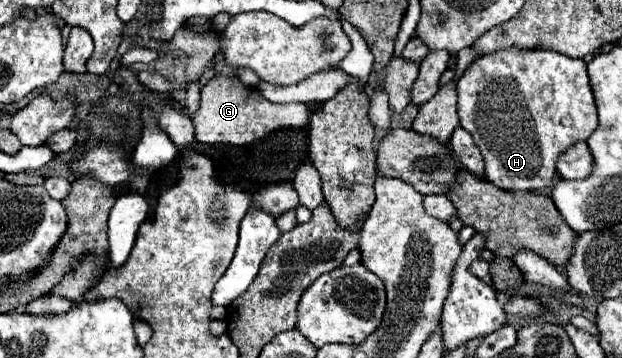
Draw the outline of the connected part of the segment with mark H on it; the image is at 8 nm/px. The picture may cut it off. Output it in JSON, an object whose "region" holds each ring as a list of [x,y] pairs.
{"region":[[[517,48],[483,54],[457,82],[457,112],[461,126],[473,136],[485,160],[485,176],[501,190],[543,190],[555,180],[557,158],[573,144],[585,142],[597,128],[597,110],[587,78],[587,64],[581,58],[569,58],[555,50]]]}

